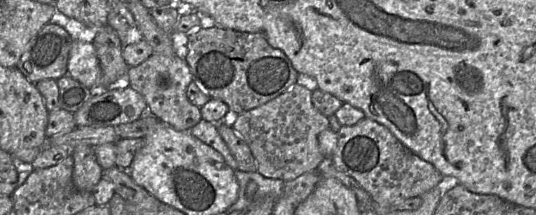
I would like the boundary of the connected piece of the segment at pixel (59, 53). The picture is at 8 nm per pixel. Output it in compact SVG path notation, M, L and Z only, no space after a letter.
M49 22L31 40L17 69L33 84L67 74L72 39L60 25Z

